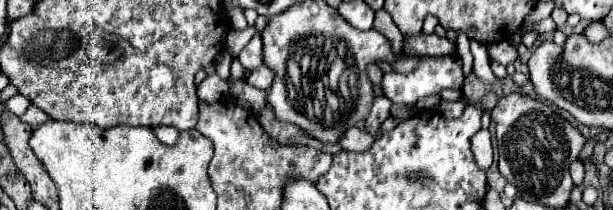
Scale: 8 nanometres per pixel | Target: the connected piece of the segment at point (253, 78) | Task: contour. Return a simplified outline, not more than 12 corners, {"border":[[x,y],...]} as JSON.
{"border":[[267,66],[249,72],[247,82],[255,88],[269,90],[273,72]]}

